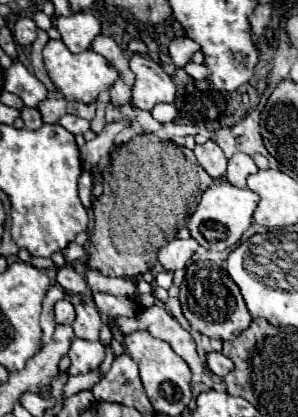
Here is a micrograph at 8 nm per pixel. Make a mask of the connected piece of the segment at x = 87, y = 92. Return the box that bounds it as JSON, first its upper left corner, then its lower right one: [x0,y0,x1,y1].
[43,41,119,103]

